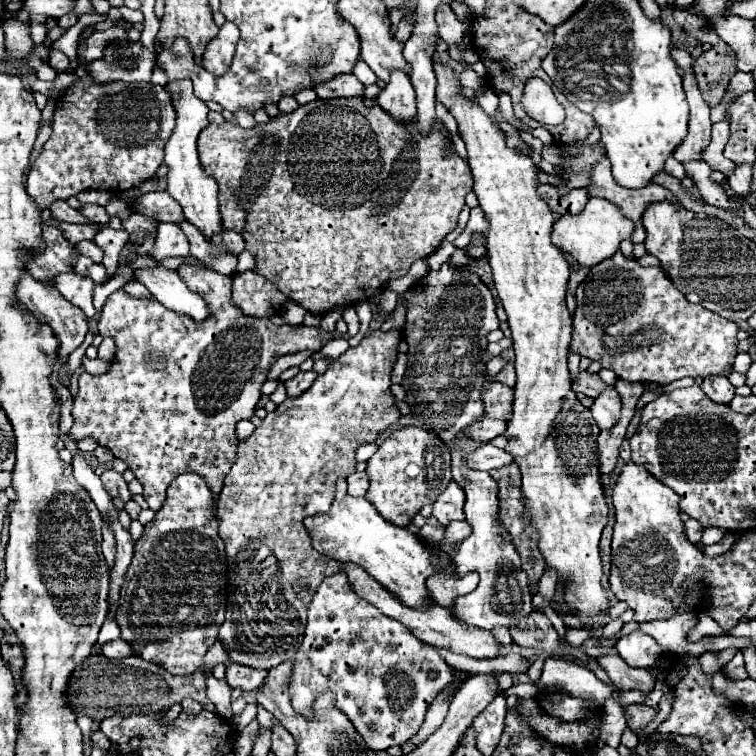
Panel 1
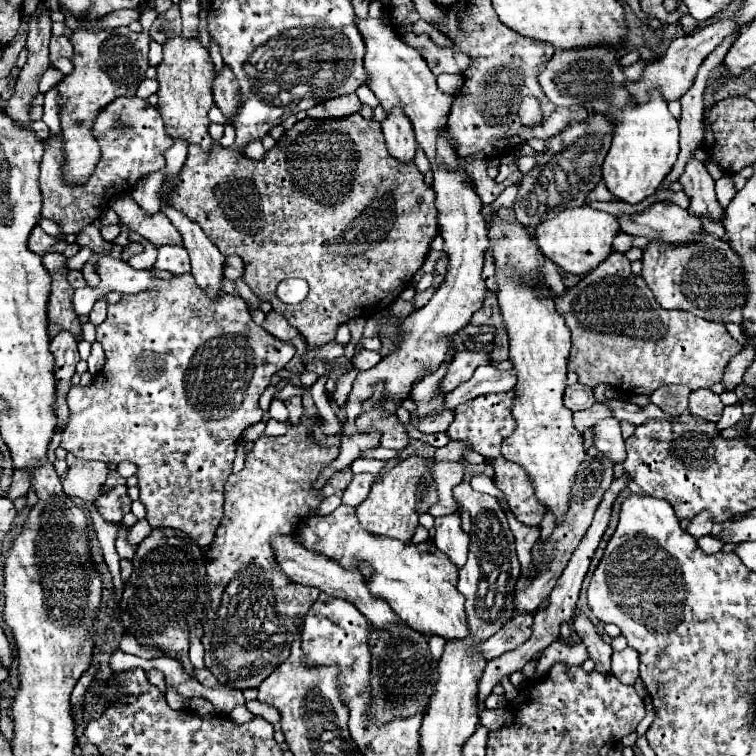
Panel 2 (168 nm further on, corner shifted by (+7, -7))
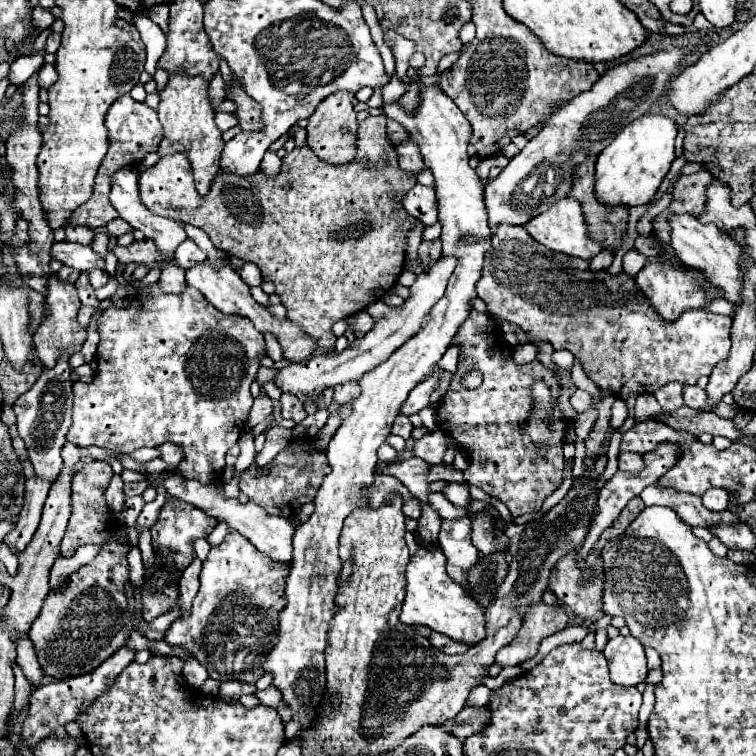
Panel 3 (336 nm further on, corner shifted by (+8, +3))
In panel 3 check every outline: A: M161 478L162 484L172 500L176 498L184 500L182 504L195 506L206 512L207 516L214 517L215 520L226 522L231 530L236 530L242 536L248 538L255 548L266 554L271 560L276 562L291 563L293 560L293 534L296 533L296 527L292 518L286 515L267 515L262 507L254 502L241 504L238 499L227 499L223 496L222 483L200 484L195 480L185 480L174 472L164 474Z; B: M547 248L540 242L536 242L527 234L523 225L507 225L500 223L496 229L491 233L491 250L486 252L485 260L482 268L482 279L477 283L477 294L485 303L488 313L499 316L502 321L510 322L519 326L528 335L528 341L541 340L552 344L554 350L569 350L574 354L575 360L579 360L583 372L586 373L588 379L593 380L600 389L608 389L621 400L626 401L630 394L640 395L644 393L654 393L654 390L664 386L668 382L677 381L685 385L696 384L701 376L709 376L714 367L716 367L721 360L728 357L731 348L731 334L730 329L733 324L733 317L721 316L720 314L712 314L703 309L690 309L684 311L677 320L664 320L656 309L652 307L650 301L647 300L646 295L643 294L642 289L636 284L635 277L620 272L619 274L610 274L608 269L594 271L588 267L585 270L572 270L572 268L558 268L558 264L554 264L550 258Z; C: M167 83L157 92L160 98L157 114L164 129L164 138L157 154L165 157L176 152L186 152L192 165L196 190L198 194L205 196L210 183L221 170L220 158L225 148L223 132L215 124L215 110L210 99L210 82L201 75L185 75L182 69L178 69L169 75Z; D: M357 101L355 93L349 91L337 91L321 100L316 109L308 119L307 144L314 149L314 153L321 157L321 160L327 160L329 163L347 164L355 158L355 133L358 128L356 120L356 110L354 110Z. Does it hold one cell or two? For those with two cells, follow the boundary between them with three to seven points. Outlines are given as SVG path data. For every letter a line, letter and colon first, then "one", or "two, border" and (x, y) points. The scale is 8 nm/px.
A: one
B: one
C: one
D: one

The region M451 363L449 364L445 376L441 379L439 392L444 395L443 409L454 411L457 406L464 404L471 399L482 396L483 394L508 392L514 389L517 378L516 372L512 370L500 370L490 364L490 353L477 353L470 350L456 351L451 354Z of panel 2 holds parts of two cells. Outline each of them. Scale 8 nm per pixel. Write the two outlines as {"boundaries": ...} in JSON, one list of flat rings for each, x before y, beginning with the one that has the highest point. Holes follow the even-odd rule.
{"boundaries":[[[466,349,461,350,461,352,456,351,456,353,451,354,451,357,451,363,445,372,445,376,441,379,440,395,452,392,461,383,471,379,478,366,490,364,490,353,477,353]],[[492,364,478,366,471,379,444,395,443,409,454,411,457,406,483,394,508,392,514,389,516,382,514,369,500,370]]]}

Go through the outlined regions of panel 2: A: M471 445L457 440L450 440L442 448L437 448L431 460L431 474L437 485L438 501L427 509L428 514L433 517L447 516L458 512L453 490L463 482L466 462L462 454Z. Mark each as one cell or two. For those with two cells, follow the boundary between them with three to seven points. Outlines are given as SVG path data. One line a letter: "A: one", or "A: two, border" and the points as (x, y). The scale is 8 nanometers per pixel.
A: two, border (462, 460), (446, 461), (431, 462)

